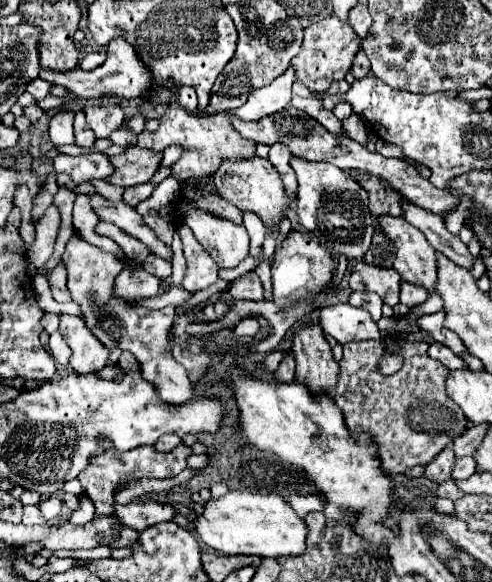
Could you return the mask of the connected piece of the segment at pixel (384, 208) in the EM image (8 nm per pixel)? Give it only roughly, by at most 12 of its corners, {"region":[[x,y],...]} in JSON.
{"region":[[360,173],[376,229],[382,215],[402,217],[400,193],[378,175]]}

